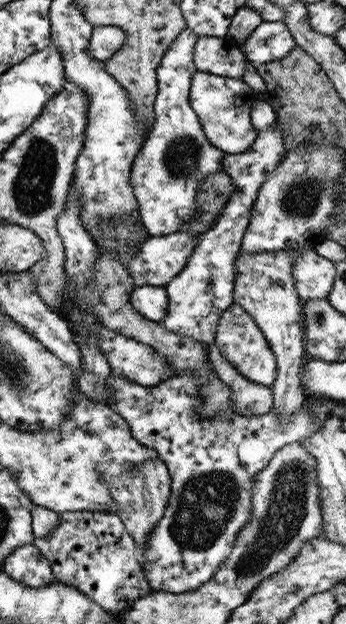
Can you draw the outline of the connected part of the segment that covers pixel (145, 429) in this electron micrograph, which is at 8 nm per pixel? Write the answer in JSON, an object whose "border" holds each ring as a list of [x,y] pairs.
{"border":[[[189,372],[149,387],[111,373],[108,377],[108,387],[112,391],[112,399],[116,399],[111,400],[108,406],[126,419],[133,437],[141,445],[157,452],[158,458],[165,461],[171,476],[170,499],[163,518],[147,538],[142,564],[144,575],[153,591],[183,594],[197,590],[211,580],[217,568],[223,565],[233,549],[237,534],[249,522],[253,510],[253,478],[265,469],[269,460],[284,445],[310,436],[320,425],[314,421],[314,413],[306,402],[290,419],[280,419],[274,411],[249,417],[223,412],[209,419],[202,418],[200,413],[204,401],[198,395],[202,385],[198,377],[190,375]]]}

